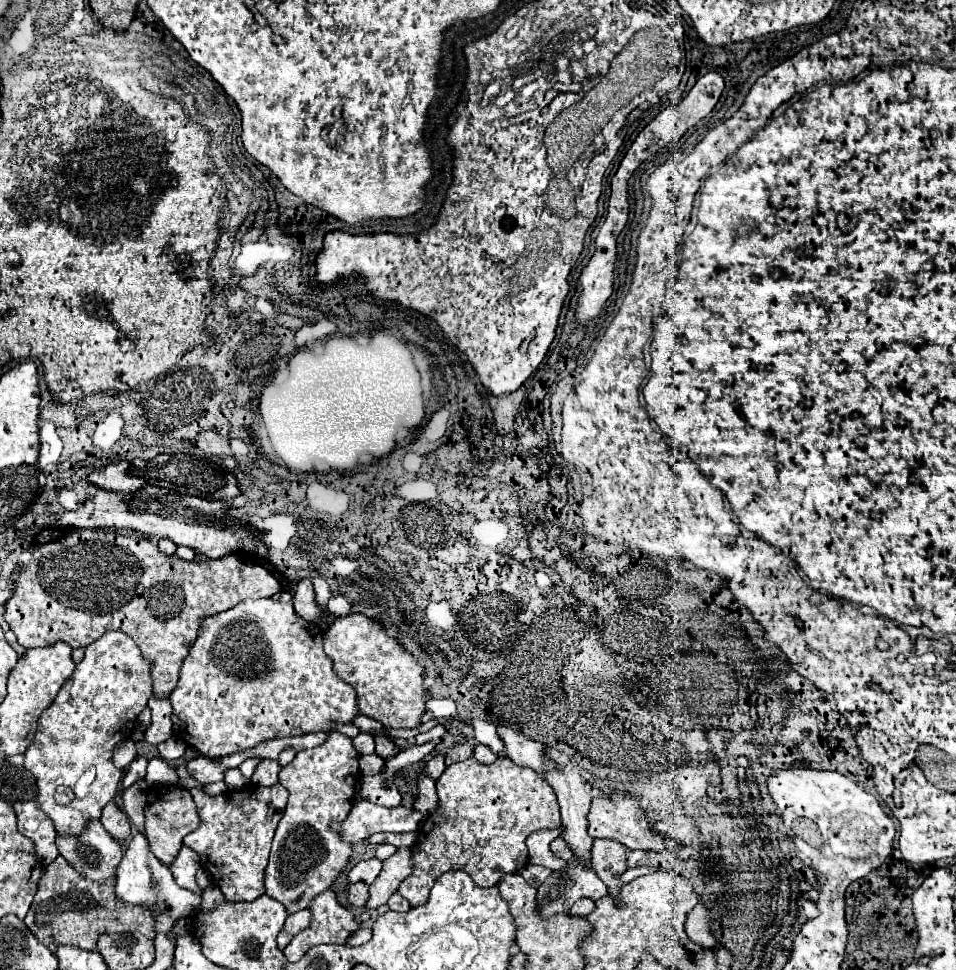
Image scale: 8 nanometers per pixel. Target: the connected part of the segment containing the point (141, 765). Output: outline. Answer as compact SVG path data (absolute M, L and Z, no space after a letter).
M144 757L134 759L134 761L128 765L128 771L126 771L124 779L122 779L122 785L124 785L124 787L130 787L132 783L144 779L144 777L146 777L146 765L148 765L148 761L146 761Z

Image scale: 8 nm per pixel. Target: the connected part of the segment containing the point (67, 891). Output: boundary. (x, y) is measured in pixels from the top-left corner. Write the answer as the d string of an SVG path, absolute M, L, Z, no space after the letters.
M56 857L50 865L44 867L42 879L38 881L38 893L34 895L34 903L24 919L28 929L44 943L50 951L56 951L56 945L72 945L88 951L96 949L98 935L104 931L124 933L124 931L140 931L146 937L154 939L154 913L148 907L124 905L114 897L114 879L106 879L102 883L94 883L90 879L82 879L66 859Z

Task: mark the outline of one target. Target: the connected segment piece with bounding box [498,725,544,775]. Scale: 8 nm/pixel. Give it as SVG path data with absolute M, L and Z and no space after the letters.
M498 725L498 735L504 743L504 753L506 757L510 757L514 763L522 765L522 767L530 767L534 771L538 771L540 775L544 775L544 747L538 741L532 741L530 737L526 737L522 731L506 727L506 725Z

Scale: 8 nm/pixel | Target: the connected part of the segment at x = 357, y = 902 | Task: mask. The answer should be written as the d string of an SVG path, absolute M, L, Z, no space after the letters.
M352 883L348 887L348 899L354 907L358 909L364 909L366 907L366 899L368 899L368 885L366 883Z

